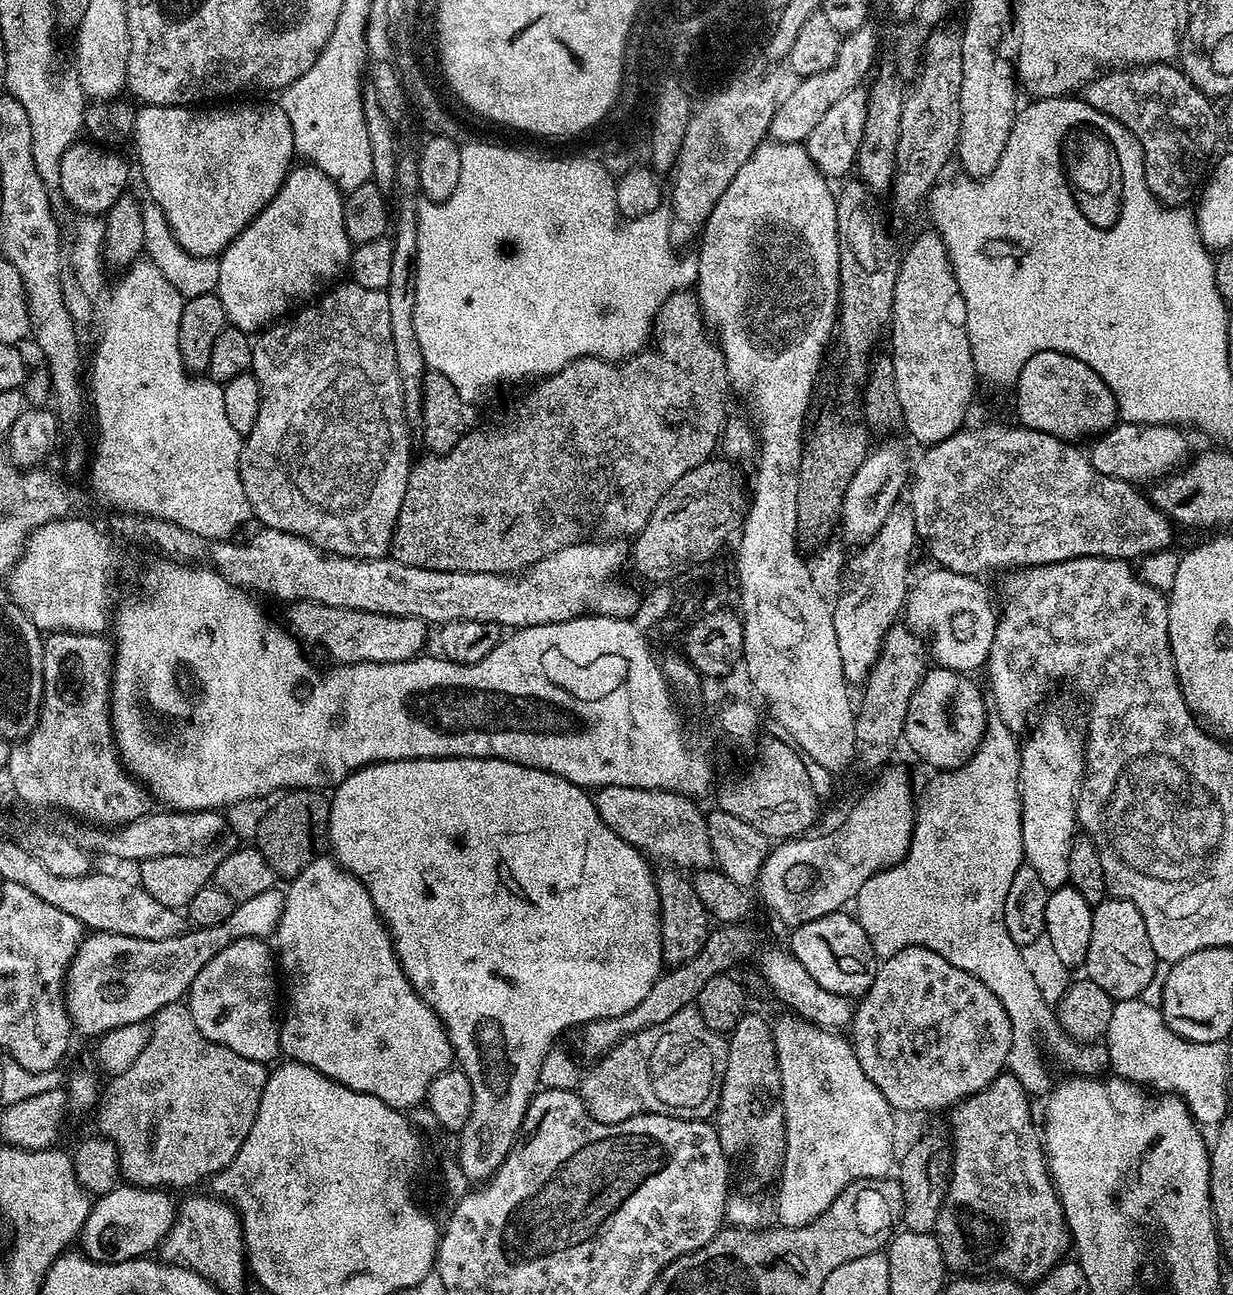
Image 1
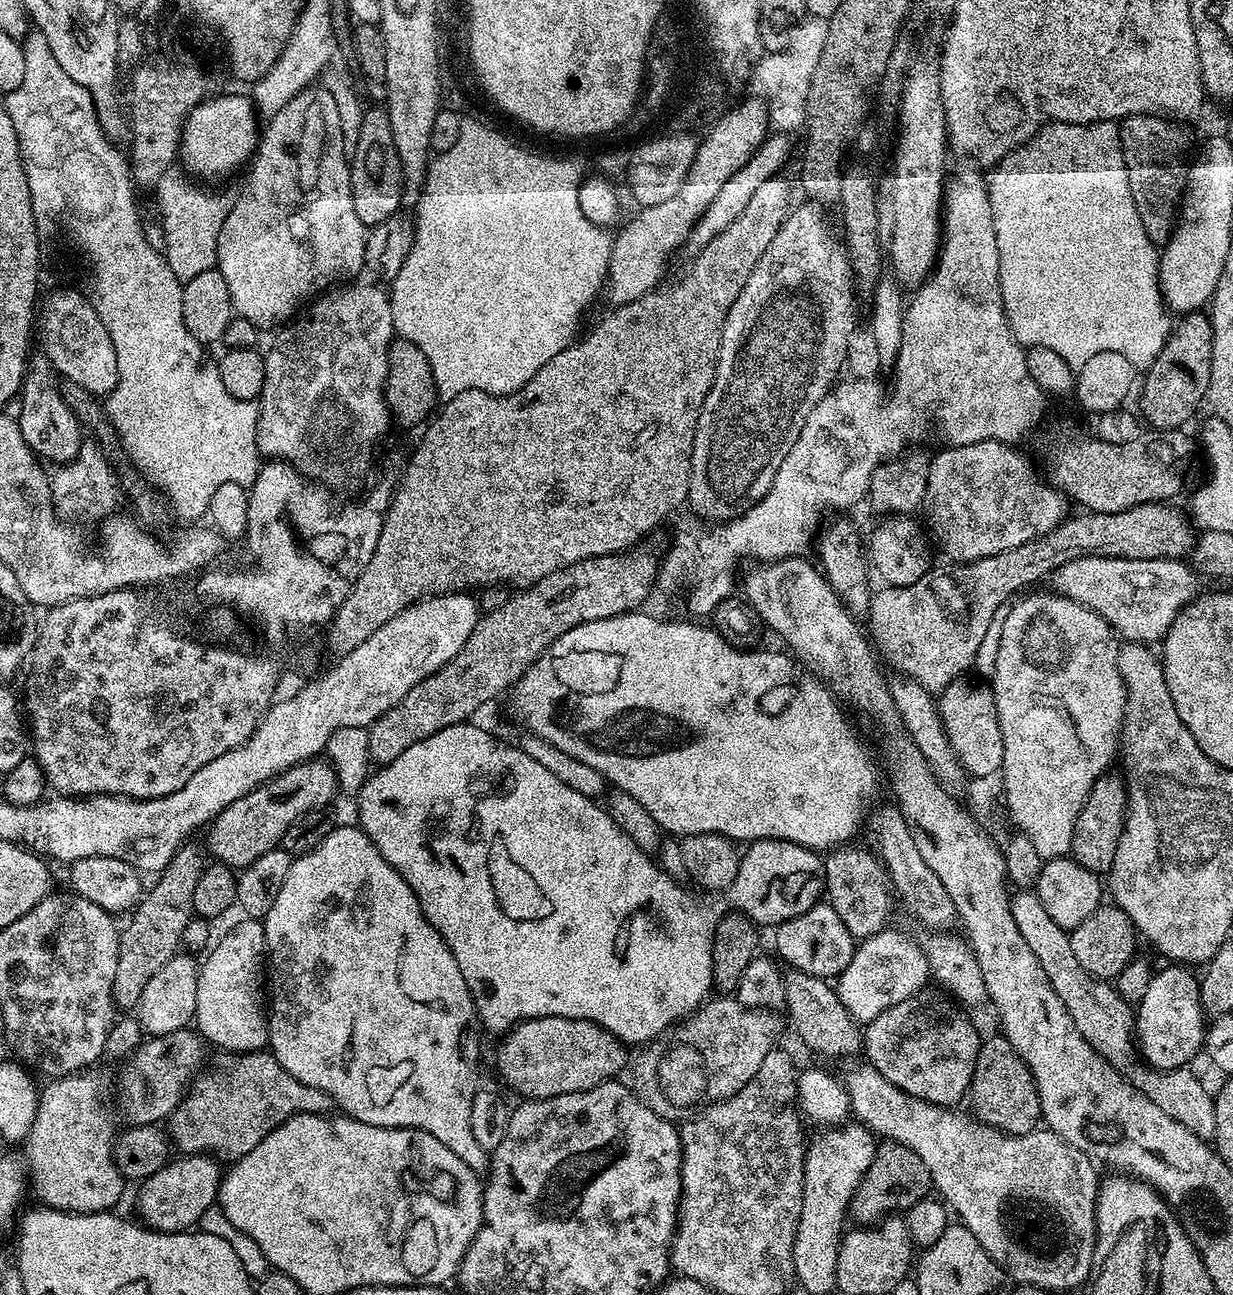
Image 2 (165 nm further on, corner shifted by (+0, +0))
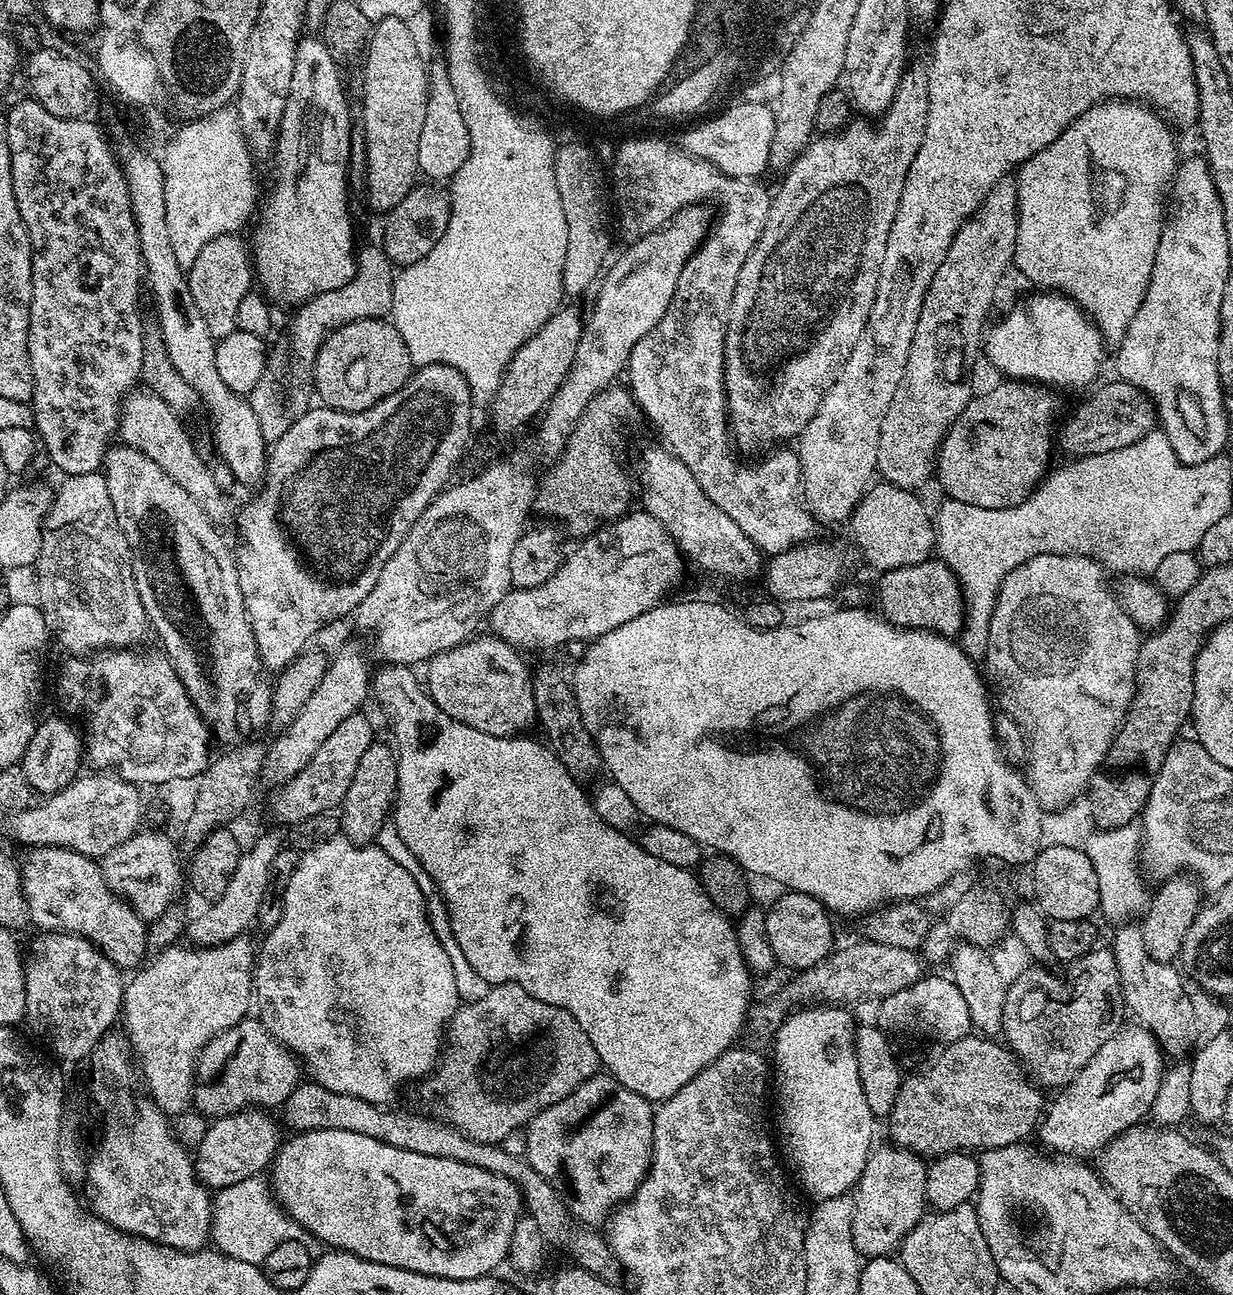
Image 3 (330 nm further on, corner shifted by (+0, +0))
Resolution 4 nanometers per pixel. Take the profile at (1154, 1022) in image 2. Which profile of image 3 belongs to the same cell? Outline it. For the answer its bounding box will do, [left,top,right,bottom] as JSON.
[1038,1023,1166,1157]

